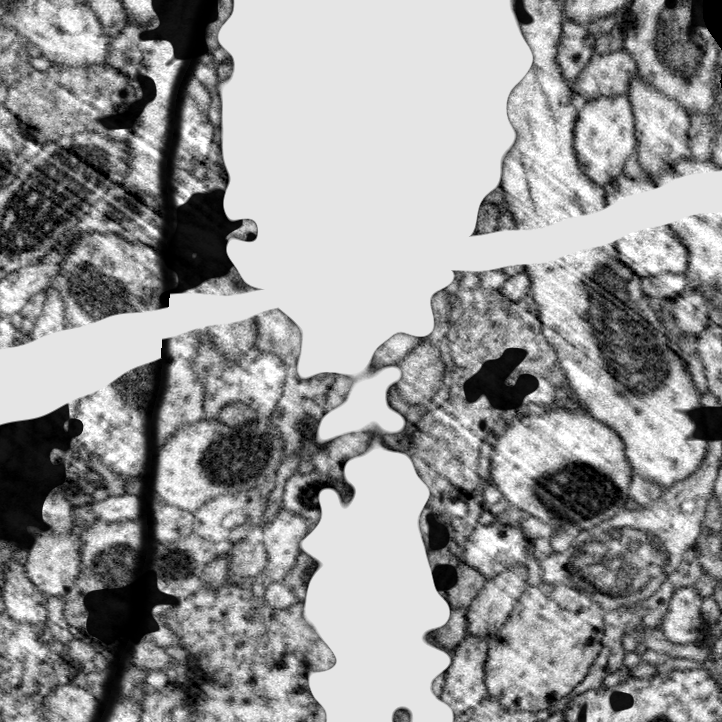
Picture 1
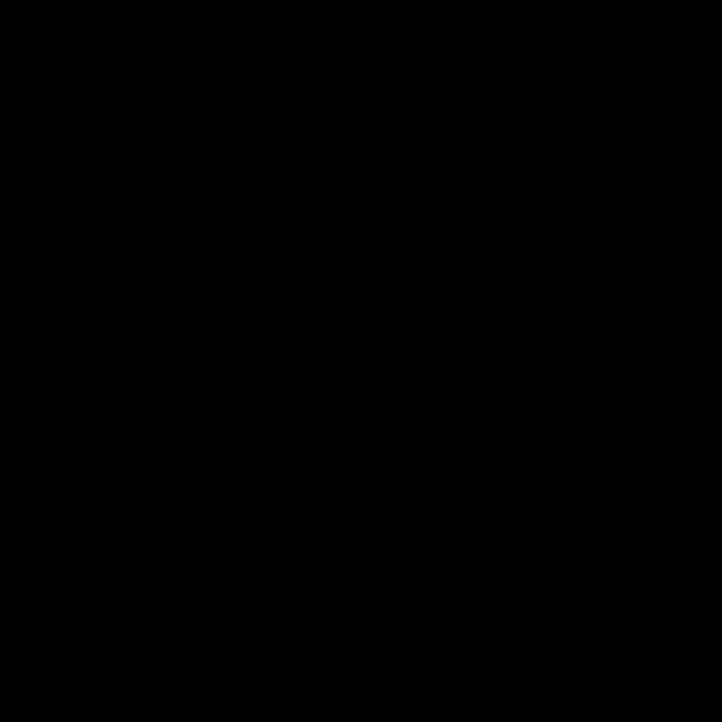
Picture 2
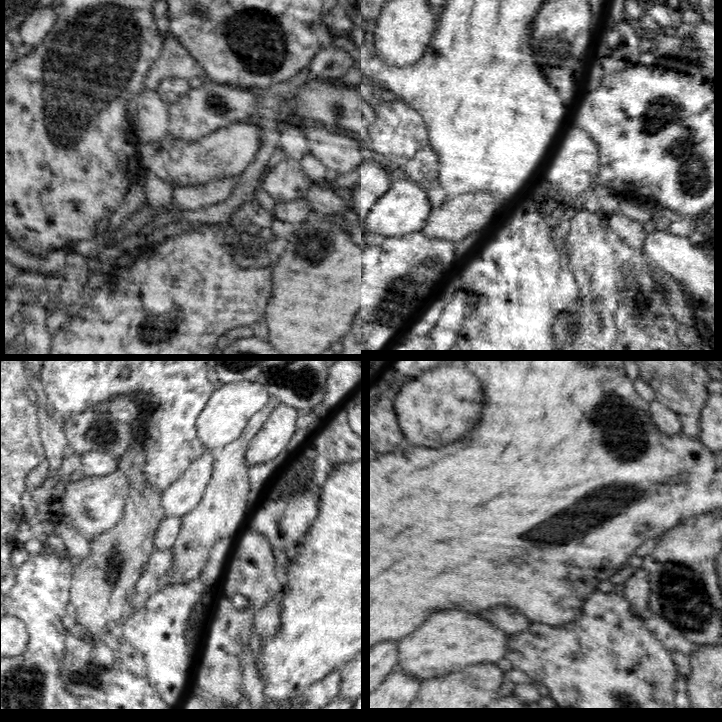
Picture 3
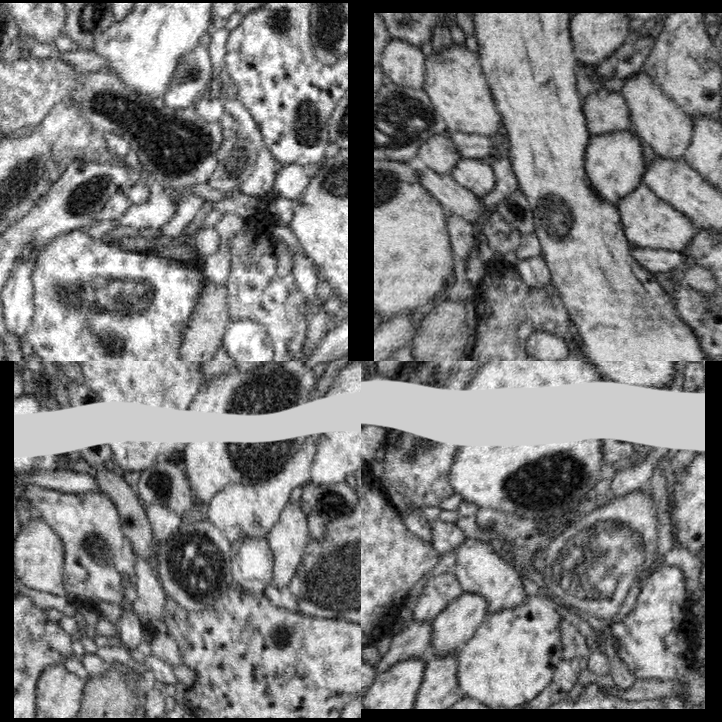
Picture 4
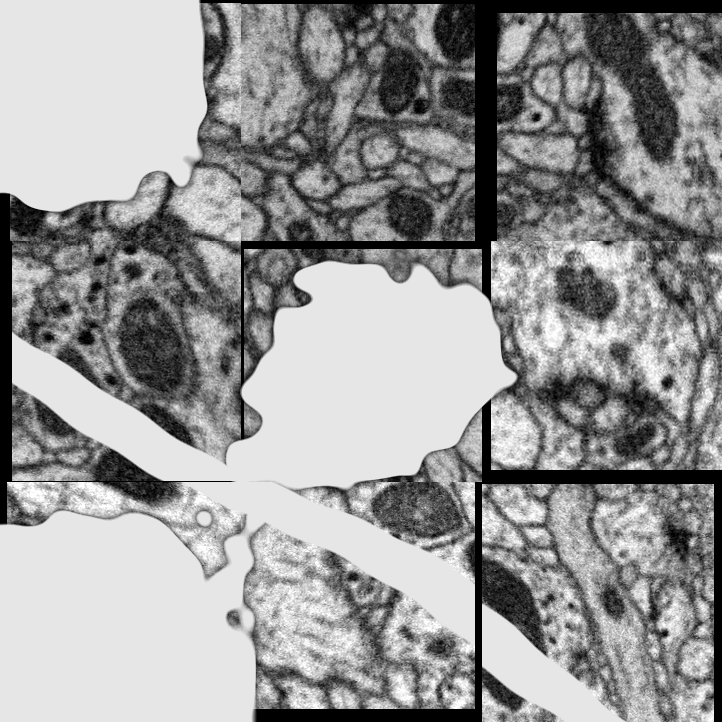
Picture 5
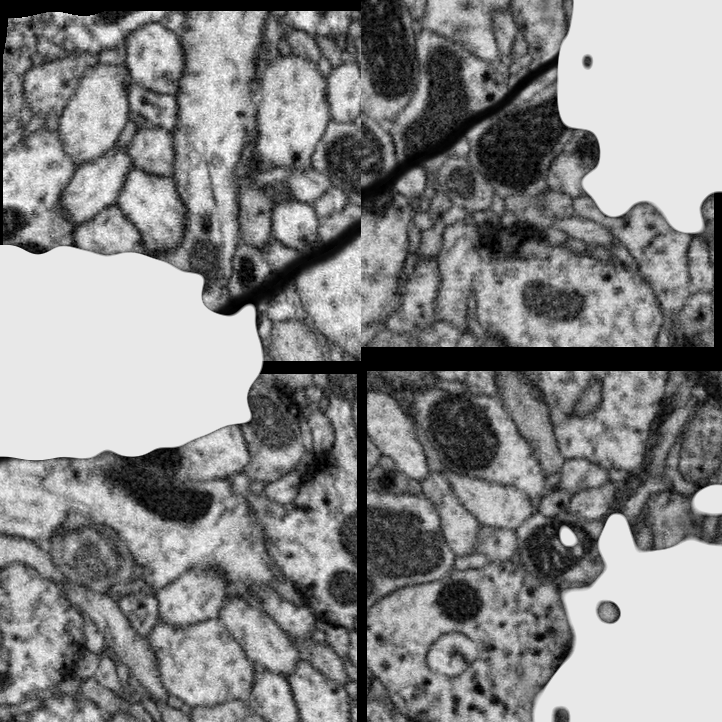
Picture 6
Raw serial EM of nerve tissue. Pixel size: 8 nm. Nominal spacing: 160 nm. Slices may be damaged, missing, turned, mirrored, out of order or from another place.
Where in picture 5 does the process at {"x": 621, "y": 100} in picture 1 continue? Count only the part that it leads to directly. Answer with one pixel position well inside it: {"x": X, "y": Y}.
{"x": 213, "y": 205}

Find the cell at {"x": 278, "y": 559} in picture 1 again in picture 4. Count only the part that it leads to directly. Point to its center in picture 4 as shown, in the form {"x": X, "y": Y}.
{"x": 286, "y": 541}

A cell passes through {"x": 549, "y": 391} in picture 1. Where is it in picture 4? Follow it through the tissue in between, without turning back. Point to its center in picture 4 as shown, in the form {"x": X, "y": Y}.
{"x": 550, "y": 349}

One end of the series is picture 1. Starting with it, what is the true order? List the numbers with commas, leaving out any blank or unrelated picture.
1, 4, 6, 5, 3

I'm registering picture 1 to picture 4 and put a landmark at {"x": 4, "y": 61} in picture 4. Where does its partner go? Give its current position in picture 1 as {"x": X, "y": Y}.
{"x": 23, "y": 74}

